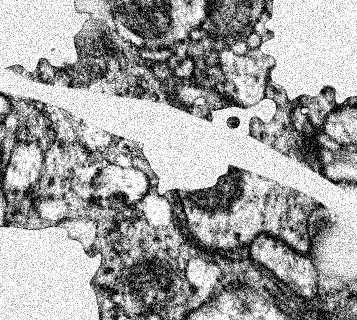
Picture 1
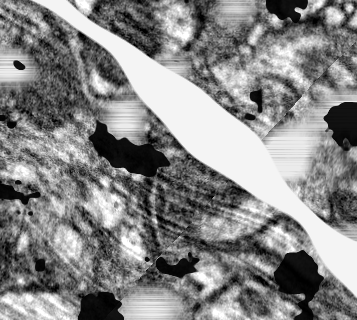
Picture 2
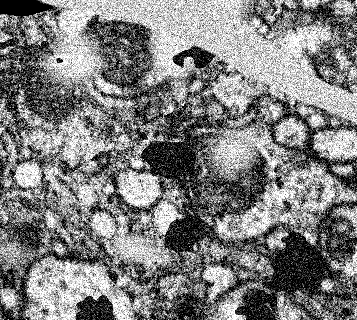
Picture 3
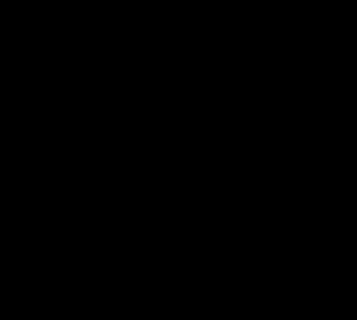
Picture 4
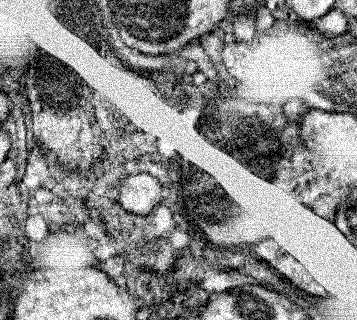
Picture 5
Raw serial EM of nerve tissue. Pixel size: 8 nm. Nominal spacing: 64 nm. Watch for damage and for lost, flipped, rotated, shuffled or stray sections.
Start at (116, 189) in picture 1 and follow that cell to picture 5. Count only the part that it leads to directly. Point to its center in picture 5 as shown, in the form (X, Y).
(140, 193)

